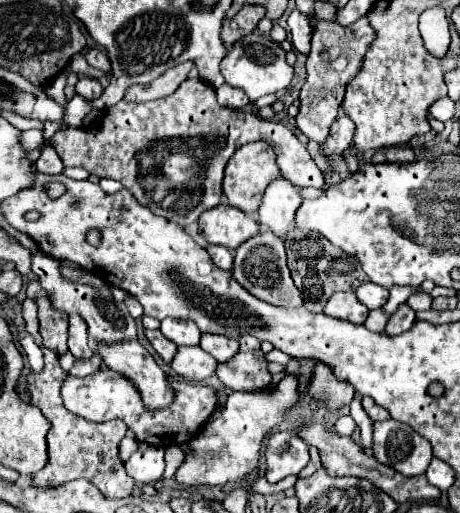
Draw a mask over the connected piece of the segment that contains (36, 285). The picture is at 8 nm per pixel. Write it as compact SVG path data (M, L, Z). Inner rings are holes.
M37 279L29 281L27 285L27 297L33 299L39 305L39 331L43 337L43 345L47 349L53 349L57 355L67 353L67 313L61 313L59 309L51 309L51 301L47 297L45 289L41 289L41 283Z

